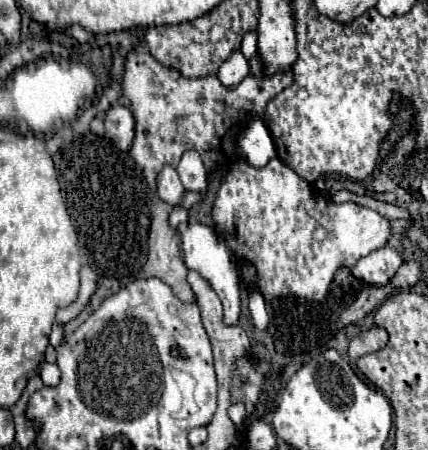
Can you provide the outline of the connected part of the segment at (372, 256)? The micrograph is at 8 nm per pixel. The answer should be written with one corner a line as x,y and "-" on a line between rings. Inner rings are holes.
381,247
373,253
369,253
367,257
361,257
351,273
355,279
361,279
363,283
367,285
375,285
375,287
381,287
381,285
387,285
389,279
395,275
395,269
399,269
403,263
403,257
397,249
391,249
391,247

